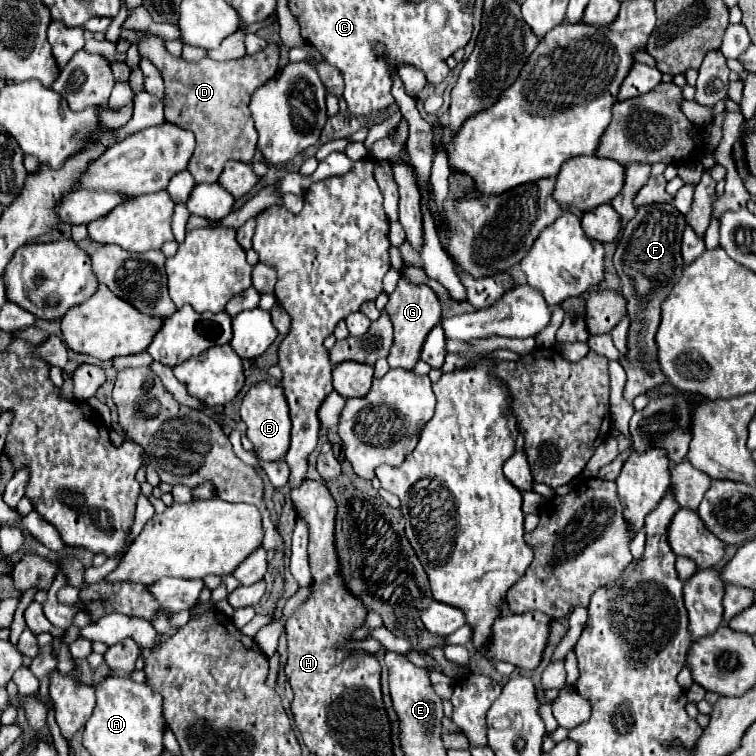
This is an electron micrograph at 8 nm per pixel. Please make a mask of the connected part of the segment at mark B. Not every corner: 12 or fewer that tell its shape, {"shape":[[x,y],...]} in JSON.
{"shape":[[258,382],[242,400],[248,440],[264,462],[290,448],[284,392]]}

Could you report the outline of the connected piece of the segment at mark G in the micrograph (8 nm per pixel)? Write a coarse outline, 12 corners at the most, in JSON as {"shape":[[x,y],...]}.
{"shape":[[402,276],[384,312],[394,324],[390,368],[412,370],[442,320],[430,286]]}

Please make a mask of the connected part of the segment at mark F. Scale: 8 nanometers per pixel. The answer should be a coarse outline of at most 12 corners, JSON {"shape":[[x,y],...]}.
{"shape":[[644,204],[614,254],[628,300],[624,400],[666,382],[654,336],[686,220]]}

